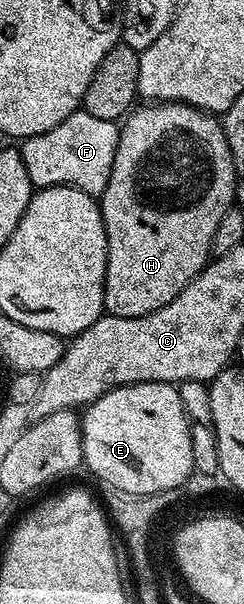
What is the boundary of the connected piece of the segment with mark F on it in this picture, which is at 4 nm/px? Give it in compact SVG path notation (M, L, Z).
M79 111L68 115L64 123L56 123L52 131L32 135L21 142L20 152L24 167L28 167L28 179L35 190L53 185L67 185L84 191L92 198L101 198L104 187L112 175L112 163L116 159L119 126L108 119L96 119Z

